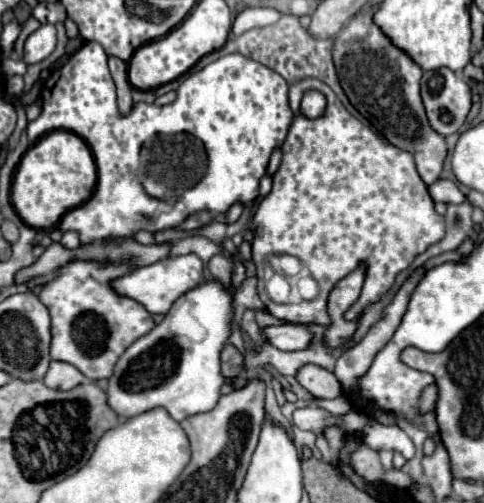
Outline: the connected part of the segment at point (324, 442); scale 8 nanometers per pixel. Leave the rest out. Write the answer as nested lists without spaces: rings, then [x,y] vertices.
[[[329,427],[325,429],[325,433],[317,435],[317,447],[323,455],[323,461],[337,465],[339,461],[339,449],[345,443],[345,431],[341,427]]]

